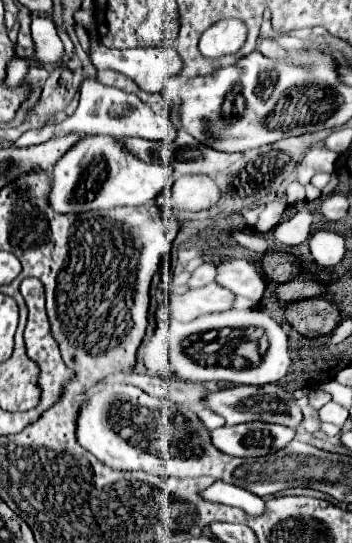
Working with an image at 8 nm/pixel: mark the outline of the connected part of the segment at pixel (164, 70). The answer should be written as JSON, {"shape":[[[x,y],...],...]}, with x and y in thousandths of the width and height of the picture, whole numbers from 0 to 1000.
{"shape":[[[259,59],[259,114],[276,129],[327,129],[355,140],[366,140],[406,169],[457,169],[469,151],[509,136],[520,125],[520,114],[509,99],[491,88],[378,88],[378,92],[315,92],[293,85],[293,77],[276,70],[276,59]]]}

